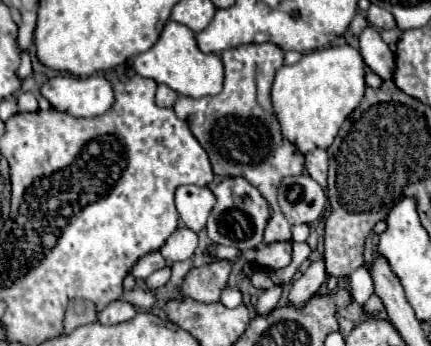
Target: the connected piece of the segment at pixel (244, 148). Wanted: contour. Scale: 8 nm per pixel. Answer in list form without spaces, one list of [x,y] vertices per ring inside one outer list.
[[[273,43],[239,45],[221,53],[225,65],[225,85],[219,95],[213,97],[183,97],[179,95],[173,109],[183,119],[201,147],[207,151],[213,173],[221,177],[243,177],[267,199],[271,217],[267,221],[261,245],[277,241],[293,241],[291,225],[283,217],[277,205],[277,187],[287,175],[301,175],[305,171],[305,155],[283,137],[281,125],[271,105],[271,85],[275,71],[283,67],[285,51]]]

